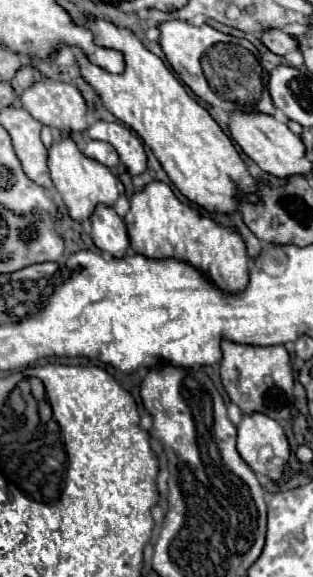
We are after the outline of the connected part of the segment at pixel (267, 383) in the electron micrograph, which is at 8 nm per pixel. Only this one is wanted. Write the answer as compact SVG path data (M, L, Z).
M222 341L222 361L220 361L220 377L222 385L232 399L240 407L242 413L266 413L272 419L288 419L290 417L290 397L278 387L294 387L294 377L290 369L290 355L284 345L272 347L254 347L240 345L234 341Z

